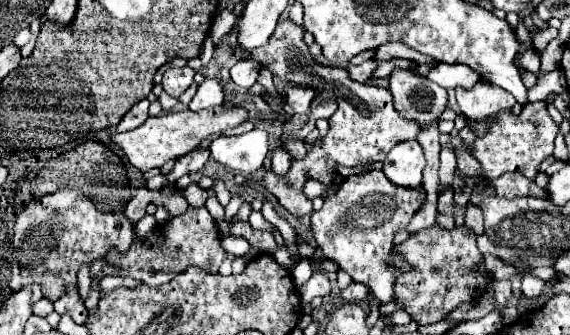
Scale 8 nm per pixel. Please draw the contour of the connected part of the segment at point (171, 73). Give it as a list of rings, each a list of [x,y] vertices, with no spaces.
[[[184,66],[184,68],[168,68],[164,72],[164,78],[162,78],[162,88],[178,98],[190,84],[192,84],[192,76],[194,76],[194,70]]]

